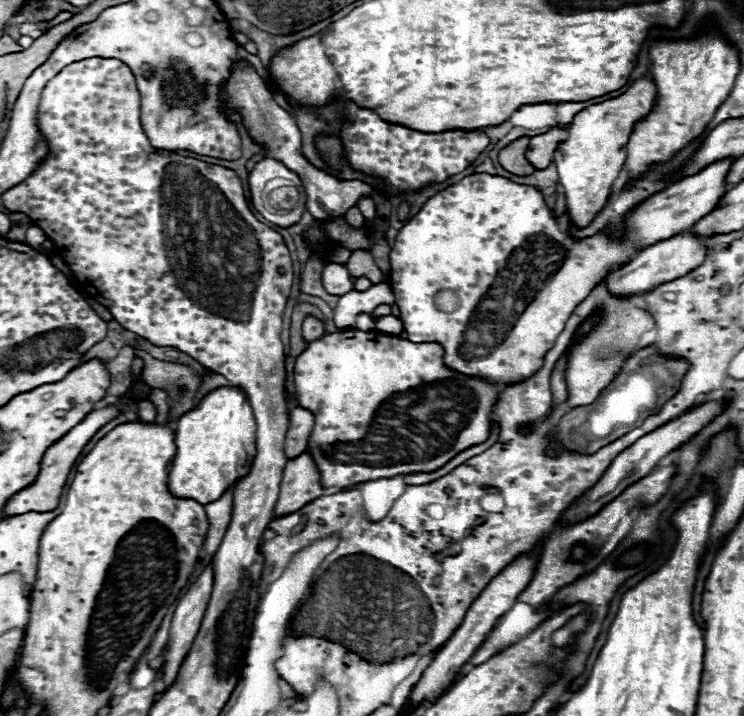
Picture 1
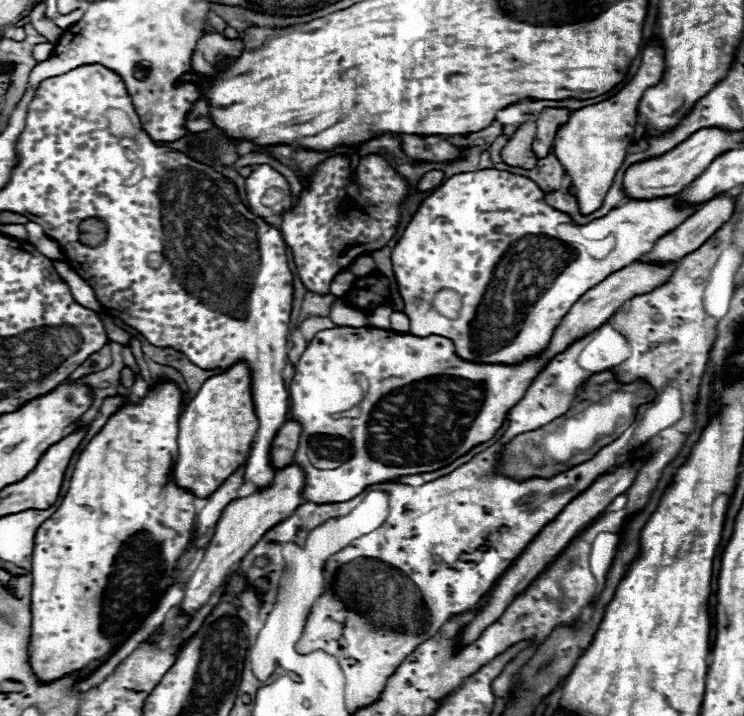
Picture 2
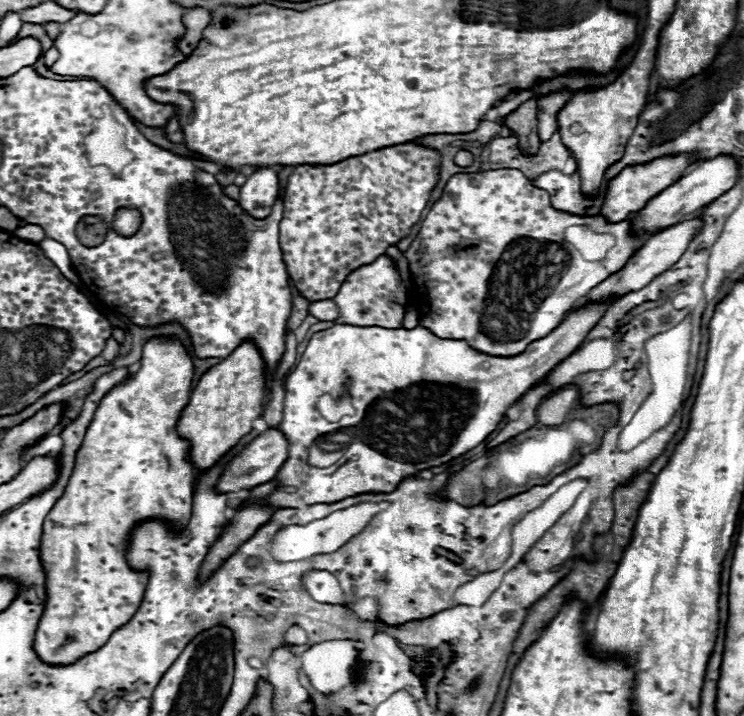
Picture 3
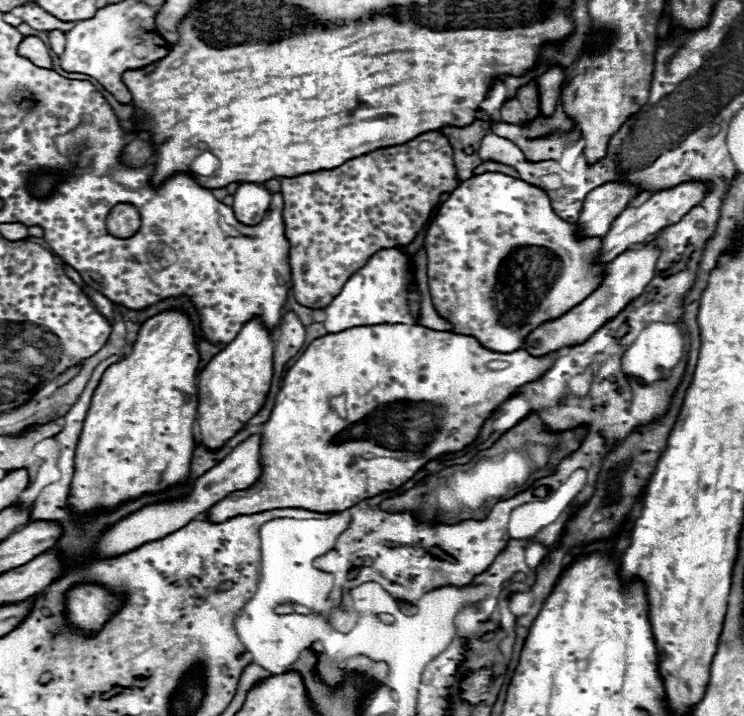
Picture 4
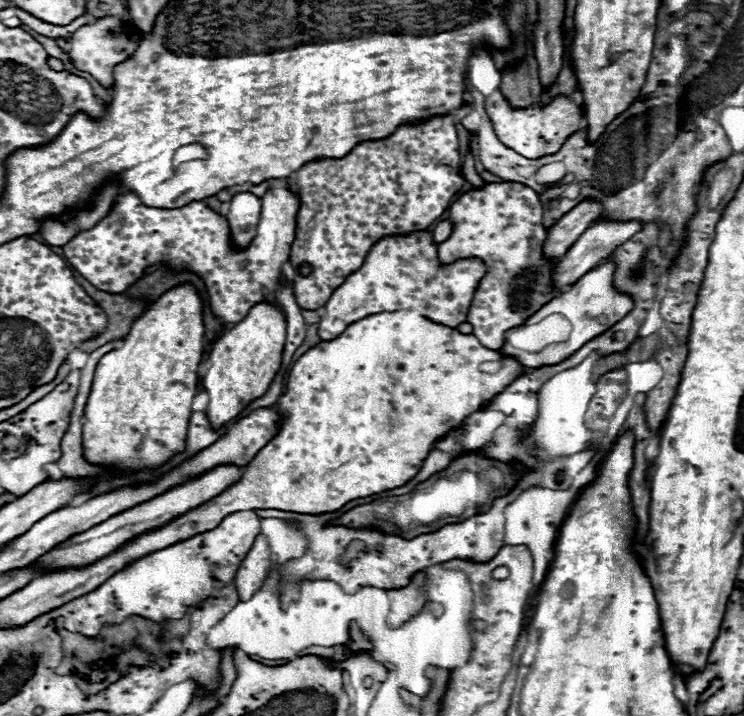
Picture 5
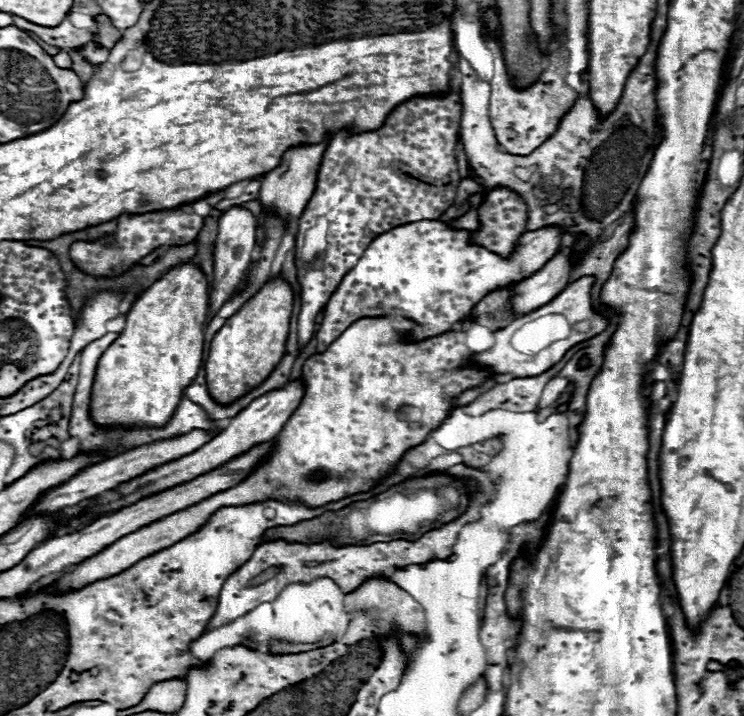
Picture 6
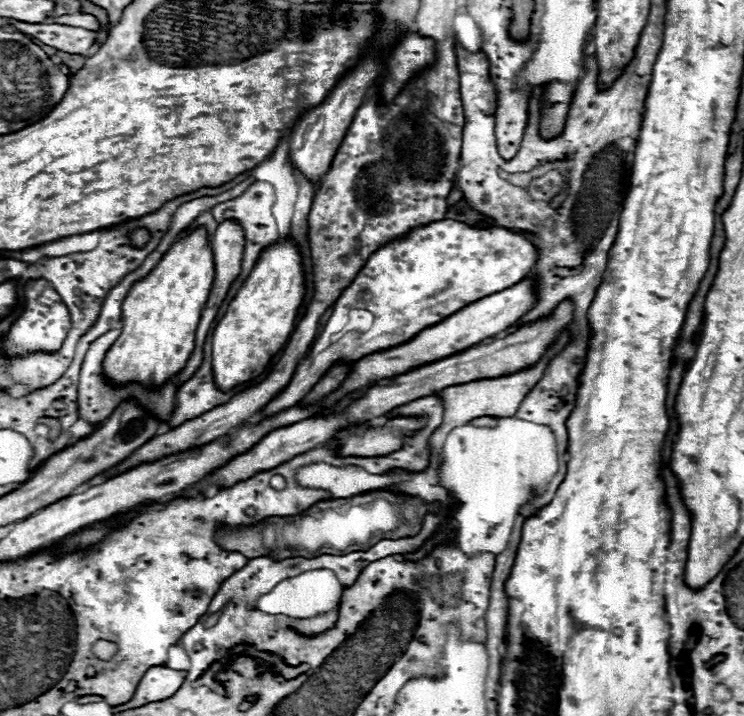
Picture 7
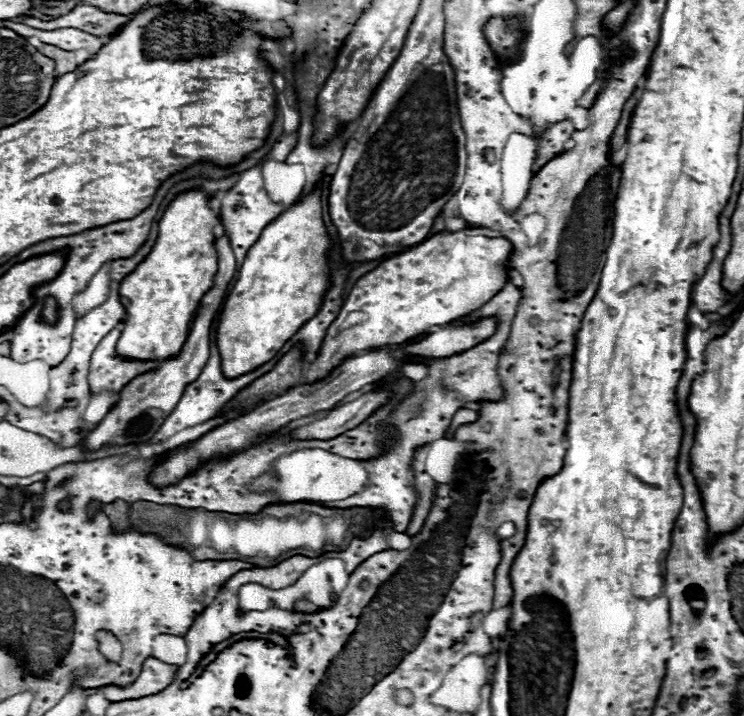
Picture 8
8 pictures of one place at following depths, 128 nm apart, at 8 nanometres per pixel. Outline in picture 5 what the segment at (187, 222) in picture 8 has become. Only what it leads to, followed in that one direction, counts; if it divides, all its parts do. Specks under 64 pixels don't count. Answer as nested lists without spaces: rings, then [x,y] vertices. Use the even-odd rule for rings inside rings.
[[[182,282],[152,302],[130,326],[122,346],[104,354],[96,366],[92,392],[84,412],[84,456],[106,468],[160,468],[172,454],[184,450],[192,398],[198,388],[198,366],[204,348],[202,298],[192,282]]]

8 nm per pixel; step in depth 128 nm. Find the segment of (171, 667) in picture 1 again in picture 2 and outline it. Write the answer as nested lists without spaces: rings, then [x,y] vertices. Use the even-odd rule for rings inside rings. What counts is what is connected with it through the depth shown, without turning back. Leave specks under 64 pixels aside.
[[[292,464],[292,466],[286,466],[284,470],[278,470],[270,486],[256,490],[248,498],[234,500],[226,506],[226,510],[222,512],[222,518],[218,520],[216,532],[204,550],[202,562],[198,564],[198,568],[194,570],[194,574],[188,578],[188,582],[184,586],[182,610],[190,618],[204,604],[210,602],[210,598],[214,596],[216,590],[220,590],[220,586],[226,584],[230,574],[236,570],[240,558],[262,538],[262,534],[266,530],[270,530],[272,526],[276,526],[278,522],[282,522],[284,518],[288,518],[288,514],[292,514],[292,510],[302,504],[300,496],[298,496],[302,486],[304,486],[304,472],[300,470],[300,466]]]

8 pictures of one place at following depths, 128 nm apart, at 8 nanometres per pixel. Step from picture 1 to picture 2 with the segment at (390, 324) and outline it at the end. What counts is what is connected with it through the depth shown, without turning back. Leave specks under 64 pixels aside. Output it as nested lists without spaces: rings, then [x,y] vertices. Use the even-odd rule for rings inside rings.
[[[394,310],[390,316],[390,322],[392,322],[392,330],[396,330],[396,332],[408,332],[410,330],[410,318],[404,312]]]

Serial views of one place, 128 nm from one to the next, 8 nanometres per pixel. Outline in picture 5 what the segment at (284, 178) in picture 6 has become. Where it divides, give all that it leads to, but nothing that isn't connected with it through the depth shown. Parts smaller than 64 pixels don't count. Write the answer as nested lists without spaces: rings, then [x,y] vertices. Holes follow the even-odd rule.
[[[282,180],[280,184],[270,184],[266,194],[262,196],[262,212],[256,228],[256,238],[252,240],[248,250],[238,252],[230,246],[230,238],[226,236],[226,220],[212,212],[204,202],[190,202],[182,208],[170,210],[146,208],[140,204],[136,194],[126,192],[118,198],[118,204],[114,204],[112,212],[104,220],[100,220],[94,228],[76,234],[68,244],[64,244],[64,256],[74,266],[74,270],[80,272],[80,276],[84,276],[92,286],[110,294],[118,294],[130,288],[140,276],[144,276],[144,268],[154,262],[170,262],[174,266],[184,264],[198,276],[202,276],[208,288],[212,312],[226,324],[226,328],[232,328],[244,318],[244,314],[248,314],[254,304],[274,302],[276,282],[282,276],[282,264],[288,262],[290,246],[296,238],[298,208],[300,196],[286,186],[286,180]]]

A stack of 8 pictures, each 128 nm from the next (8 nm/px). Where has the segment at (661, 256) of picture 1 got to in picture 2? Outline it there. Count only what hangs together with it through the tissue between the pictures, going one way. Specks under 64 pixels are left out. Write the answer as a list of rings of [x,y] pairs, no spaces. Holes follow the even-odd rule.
[[[638,260],[610,274],[572,304],[542,354],[514,366],[466,362],[456,356],[452,340],[434,334],[420,338],[394,330],[350,326],[318,332],[302,352],[290,382],[290,416],[302,426],[294,456],[294,464],[306,474],[300,492],[302,502],[344,502],[366,486],[384,484],[408,474],[434,472],[452,464],[496,434],[508,410],[524,396],[532,378],[556,354],[602,326],[628,298],[664,284],[674,268],[676,262],[654,266]],[[356,374],[366,378],[366,390],[356,384]],[[352,406],[360,408],[358,418],[330,418],[334,412],[344,412]],[[316,434],[350,440],[352,456],[334,470],[316,470],[308,460],[310,438]]]

